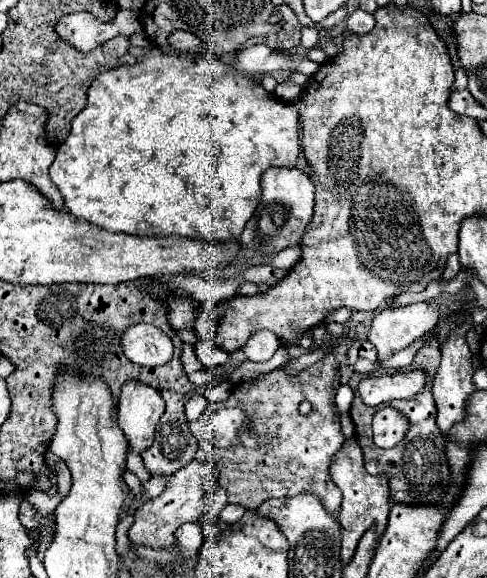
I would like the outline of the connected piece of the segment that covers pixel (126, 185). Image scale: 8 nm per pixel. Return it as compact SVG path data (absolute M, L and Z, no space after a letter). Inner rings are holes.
M174 31L168 37L168 43L173 48L171 53L162 53L156 47L150 55L146 55L144 59L138 59L136 65L122 65L120 69L110 69L106 73L100 73L92 81L92 85L88 89L88 105L74 117L68 139L58 147L56 159L50 165L50 179L58 187L66 209L76 219L86 219L88 223L102 227L106 231L138 235L138 237L180 235L180 237L208 239L208 241L238 239L246 221L252 217L252 213L258 207L258 201L262 197L262 187L260 187L262 173L270 167L296 167L296 159L300 155L298 109L292 103L278 101L278 97L274 93L268 93L256 77L248 77L248 75L234 71L232 67L214 59L211 54L208 54L208 59L202 57L199 54L202 43L192 33Z

